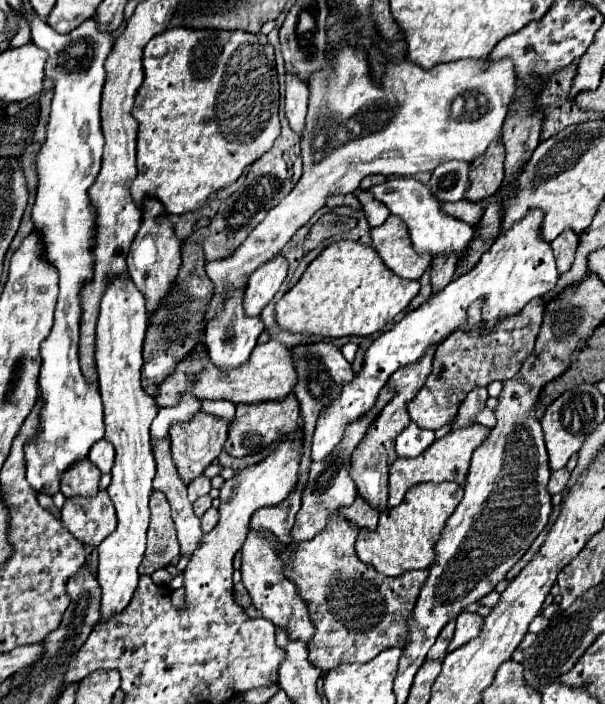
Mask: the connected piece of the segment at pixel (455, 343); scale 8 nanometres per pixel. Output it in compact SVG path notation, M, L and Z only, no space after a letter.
M534 299L528 303L528 307L524 307L524 311L520 311L520 315L504 319L504 323L500 323L492 335L476 335L476 331L464 335L462 331L456 331L456 335L444 339L444 343L436 347L432 373L428 375L424 387L408 403L410 419L418 427L436 431L456 417L460 403L472 389L486 387L492 381L512 379L520 371L524 359L534 351L534 341L542 325L542 311L542 299Z

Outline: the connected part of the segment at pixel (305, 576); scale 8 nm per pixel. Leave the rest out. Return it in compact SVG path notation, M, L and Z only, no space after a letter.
M334 515L328 521L328 527L322 531L322 535L316 535L308 543L300 543L300 547L288 549L292 551L292 581L296 583L300 597L308 603L312 623L316 625L316 635L312 639L312 645L308 645L310 651L308 659L322 671L330 671L340 663L366 663L374 659L380 651L396 647L396 641L402 641L400 647L404 647L406 619L412 617L416 599L428 577L428 571L406 571L400 577L386 577L378 573L374 567L368 567L356 557L354 551L356 537L358 529L348 525L348 521L344 521L340 515Z

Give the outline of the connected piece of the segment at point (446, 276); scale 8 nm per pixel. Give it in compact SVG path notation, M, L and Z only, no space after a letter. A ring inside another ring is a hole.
M434 259L430 265L430 285L432 285L432 295L440 293L454 277L456 263L444 263L444 259Z

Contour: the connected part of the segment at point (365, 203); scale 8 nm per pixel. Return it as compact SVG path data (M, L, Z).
M358 189L354 195L362 203L362 209L364 209L364 215L366 215L366 221L368 221L370 227L376 227L376 225L384 223L384 219L390 215L390 211L384 207L384 203L380 203L378 199L374 199L372 193Z

